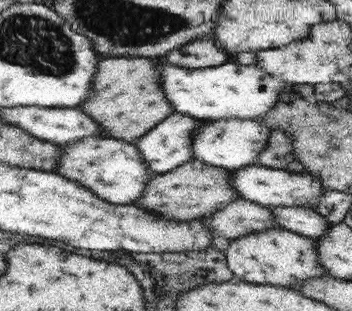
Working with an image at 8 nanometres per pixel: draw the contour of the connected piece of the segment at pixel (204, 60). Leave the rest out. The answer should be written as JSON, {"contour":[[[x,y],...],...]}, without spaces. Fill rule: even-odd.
{"contour":[[[212,36],[200,38],[188,45],[172,50],[164,57],[169,63],[180,68],[210,68],[232,60],[232,55],[220,49]]]}

